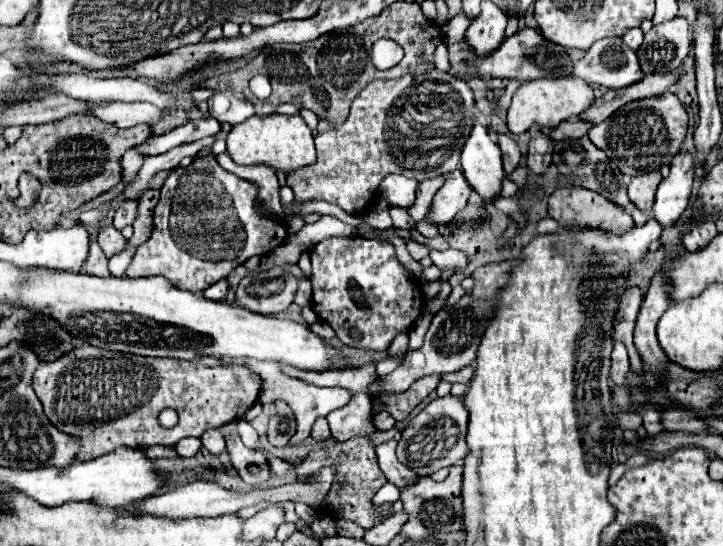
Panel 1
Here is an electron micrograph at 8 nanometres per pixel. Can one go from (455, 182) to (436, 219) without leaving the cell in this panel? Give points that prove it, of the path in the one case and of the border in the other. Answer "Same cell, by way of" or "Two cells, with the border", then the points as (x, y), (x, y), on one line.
Same cell, by way of (454, 201)

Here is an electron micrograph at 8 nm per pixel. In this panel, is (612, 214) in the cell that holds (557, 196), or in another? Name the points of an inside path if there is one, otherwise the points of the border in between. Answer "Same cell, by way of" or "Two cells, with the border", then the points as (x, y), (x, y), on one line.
Same cell, by way of (585, 207)

